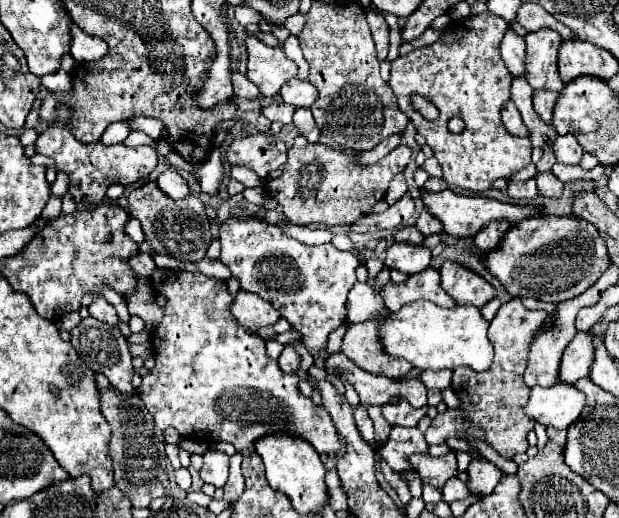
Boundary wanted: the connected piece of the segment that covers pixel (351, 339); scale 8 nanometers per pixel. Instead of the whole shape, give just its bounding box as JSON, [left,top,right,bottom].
[342,317,412,379]

